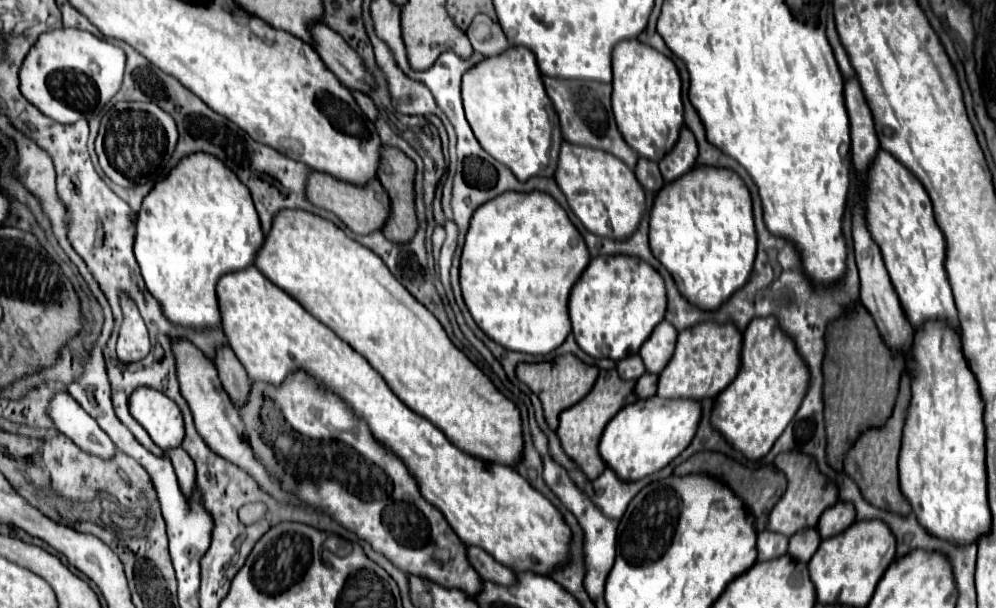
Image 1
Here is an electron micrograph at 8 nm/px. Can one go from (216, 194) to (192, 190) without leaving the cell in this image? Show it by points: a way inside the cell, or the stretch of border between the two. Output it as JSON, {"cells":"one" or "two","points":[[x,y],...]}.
{"cells":"one","points":[[221,208],[197,202]]}

